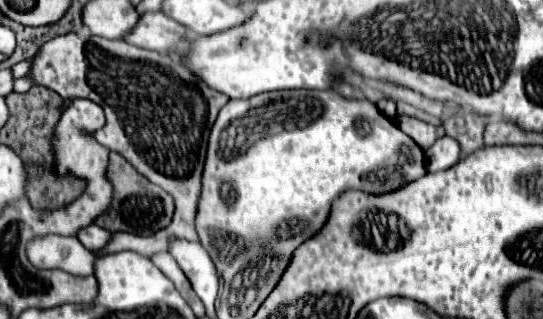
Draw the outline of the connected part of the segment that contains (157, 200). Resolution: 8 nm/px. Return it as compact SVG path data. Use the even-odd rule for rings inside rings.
M110 152L108 178L114 184L114 200L108 210L108 216L96 218L94 224L110 232L134 232L138 236L152 236L154 230L158 232L170 224L174 214L172 196L166 190L158 188L156 184L150 184L150 180L138 176L138 172L134 172L134 166L118 152Z

